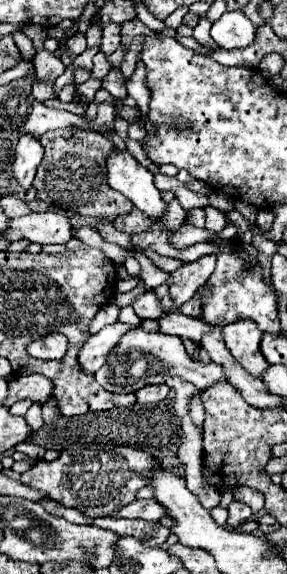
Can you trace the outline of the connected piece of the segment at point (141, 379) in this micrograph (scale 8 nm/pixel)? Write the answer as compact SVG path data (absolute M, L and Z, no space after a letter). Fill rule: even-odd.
M140 327L128 331L128 335L122 337L120 345L116 345L116 349L108 355L106 365L96 373L96 381L112 393L132 393L132 391L142 389L144 385L164 383L168 377L176 377L176 375L190 381L200 391L212 387L216 383L224 383L224 381L228 383L222 365L218 365L214 361L210 361L210 363L194 361L186 353L180 337L164 335L164 333L144 333L144 329L140 329Z

